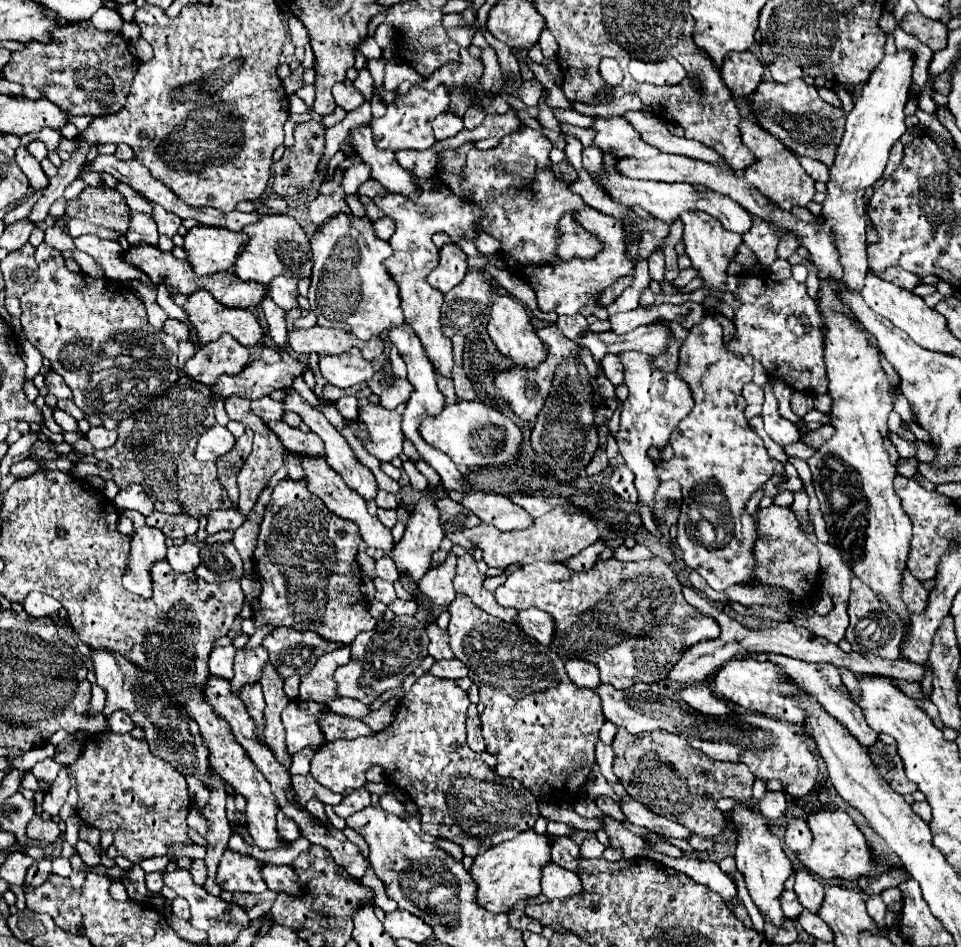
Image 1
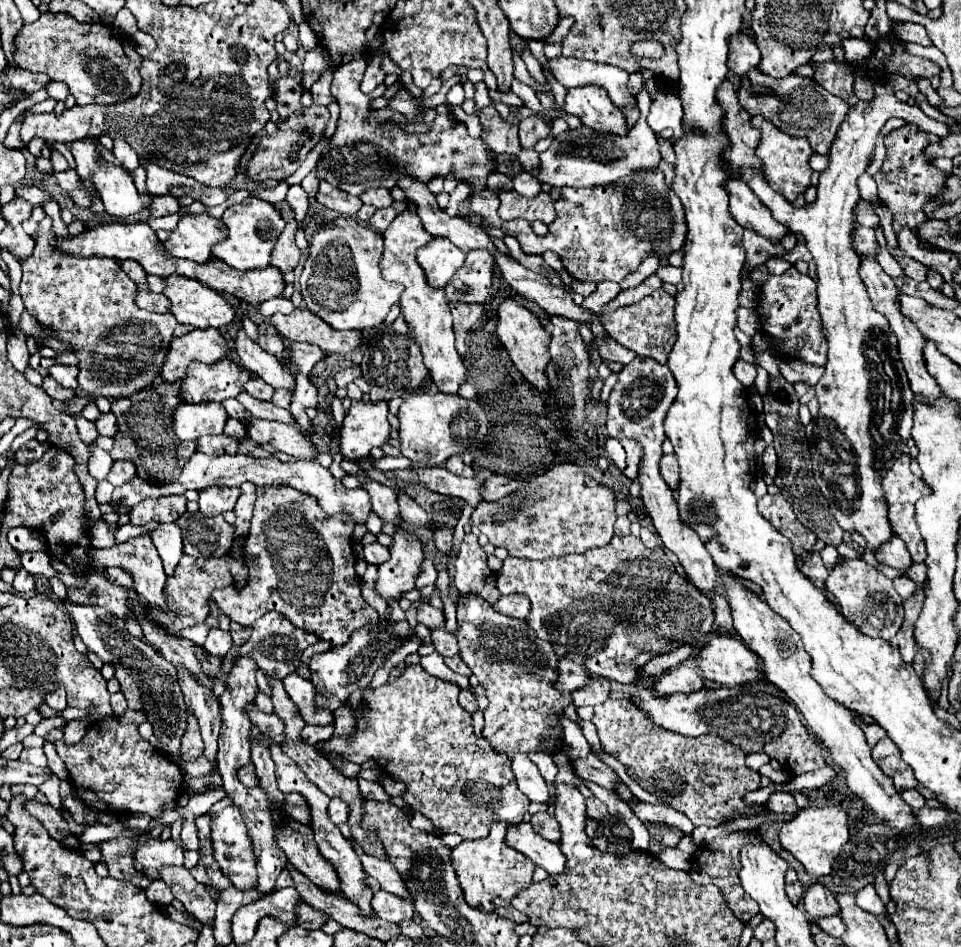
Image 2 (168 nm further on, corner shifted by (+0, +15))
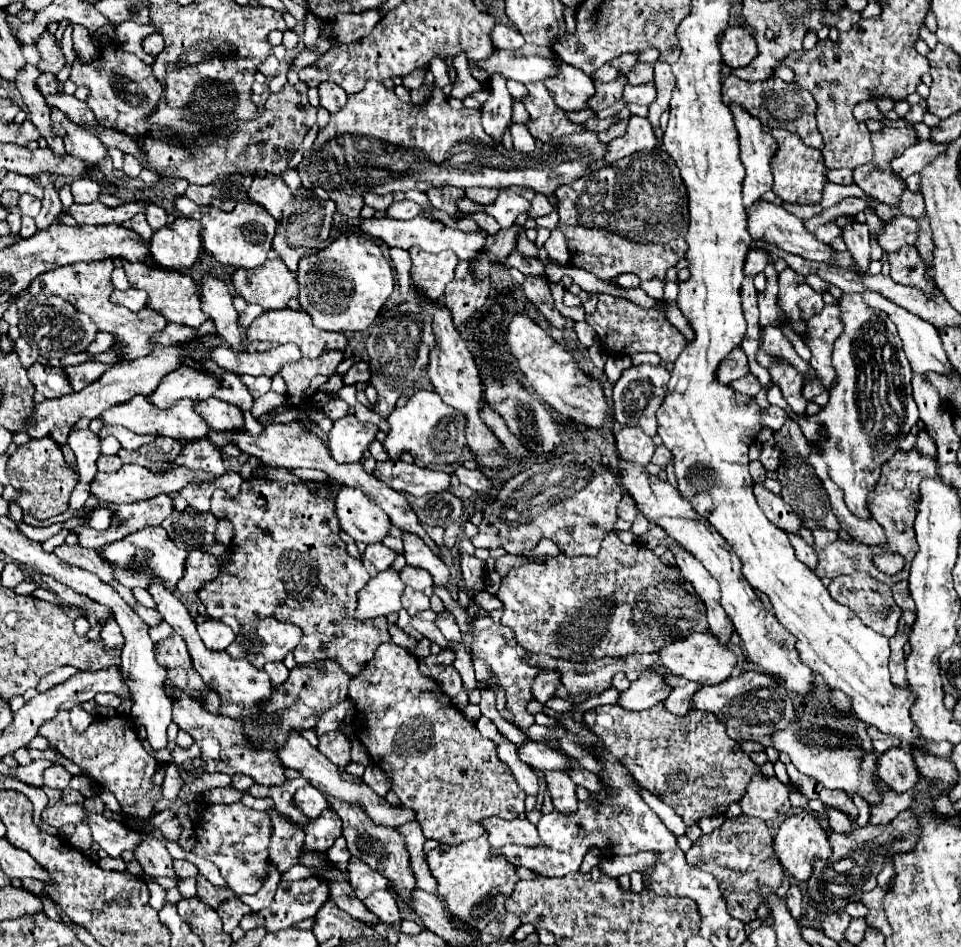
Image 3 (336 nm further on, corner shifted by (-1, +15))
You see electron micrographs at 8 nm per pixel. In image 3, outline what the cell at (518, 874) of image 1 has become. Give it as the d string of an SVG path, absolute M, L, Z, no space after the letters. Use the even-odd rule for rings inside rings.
M487 835L465 841L459 845L439 845L427 853L427 861L433 877L439 883L439 895L447 899L447 907L467 925L483 931L489 921L505 913L505 901L513 893L519 881L517 867L505 857L491 857L491 845L487 845Z

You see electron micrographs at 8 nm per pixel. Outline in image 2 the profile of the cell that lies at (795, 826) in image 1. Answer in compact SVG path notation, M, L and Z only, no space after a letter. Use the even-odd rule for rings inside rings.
M774 791L764 803L764 809L770 813L796 813L796 803L788 791Z

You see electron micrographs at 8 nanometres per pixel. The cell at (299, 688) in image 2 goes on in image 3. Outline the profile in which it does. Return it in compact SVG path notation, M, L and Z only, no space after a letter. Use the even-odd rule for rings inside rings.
M267 663L267 665L265 665L265 671L269 673L273 685L283 685L283 681L285 681L287 675L289 675L289 669L287 669L283 663Z

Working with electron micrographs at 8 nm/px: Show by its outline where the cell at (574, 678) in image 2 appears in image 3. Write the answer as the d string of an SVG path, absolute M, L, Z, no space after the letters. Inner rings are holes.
M545 669L533 683L533 697L539 703L547 703L555 697L557 687L561 685L561 673L557 669Z

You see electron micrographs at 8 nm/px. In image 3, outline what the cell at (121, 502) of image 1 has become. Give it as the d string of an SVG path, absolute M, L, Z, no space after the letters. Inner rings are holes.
M101 455L101 457L97 459L97 469L103 471L103 473L115 473L115 469L119 469L121 465L123 465L123 463L121 463L121 459L119 459L117 455L111 455L111 457Z

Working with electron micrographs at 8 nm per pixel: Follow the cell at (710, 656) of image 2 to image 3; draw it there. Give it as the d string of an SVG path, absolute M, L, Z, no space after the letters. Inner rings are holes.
M691 633L689 637L675 641L673 645L661 649L661 663L673 671L675 675L681 675L689 681L701 683L701 685L715 685L731 677L731 669L737 665L737 659L729 647L719 645L719 639L711 633Z

